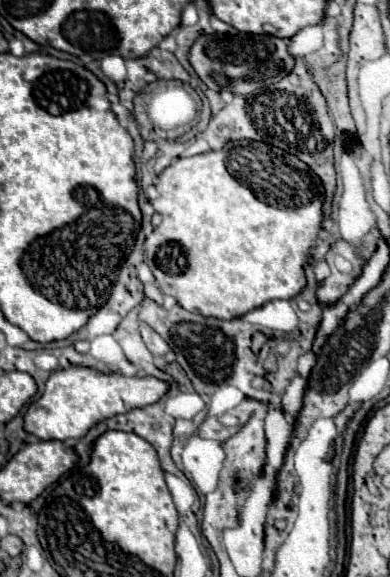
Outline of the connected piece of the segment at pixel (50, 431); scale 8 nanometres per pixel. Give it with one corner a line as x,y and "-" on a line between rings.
70,367
54,371
46,381
44,395
30,403
24,415
24,431
36,435
42,441
76,441
88,433
98,421
114,417
118,413
128,413
136,407
146,407
156,403
168,391
168,383
156,377
122,377
104,375
86,367

